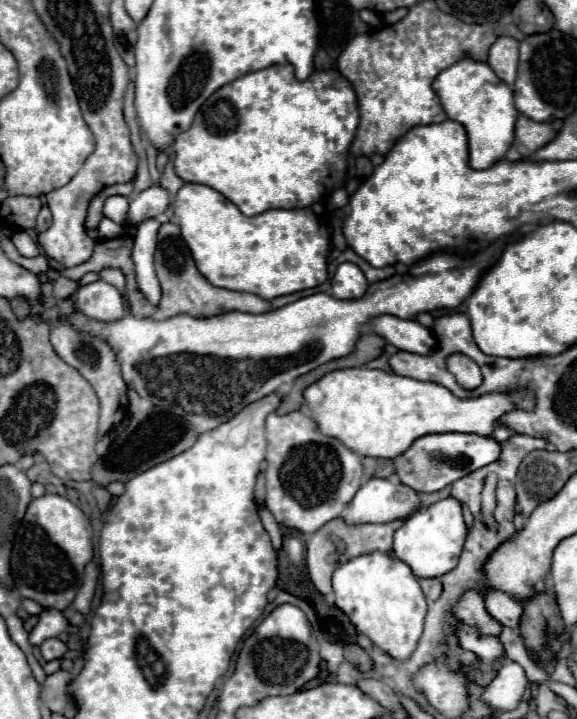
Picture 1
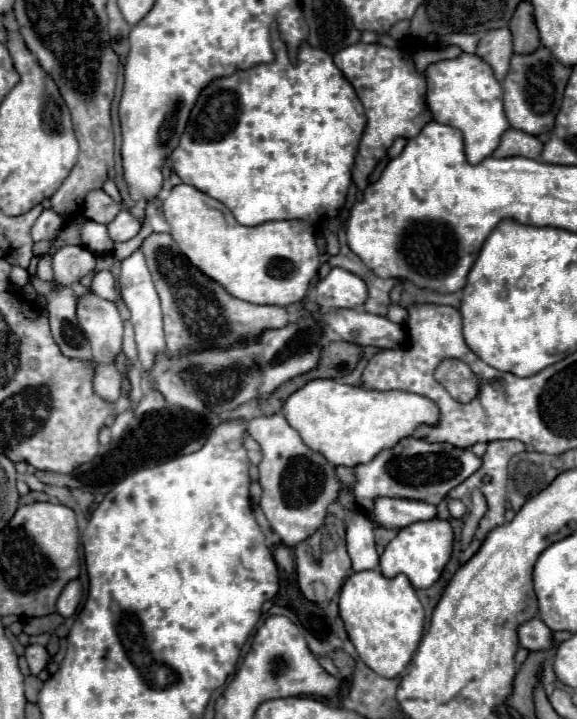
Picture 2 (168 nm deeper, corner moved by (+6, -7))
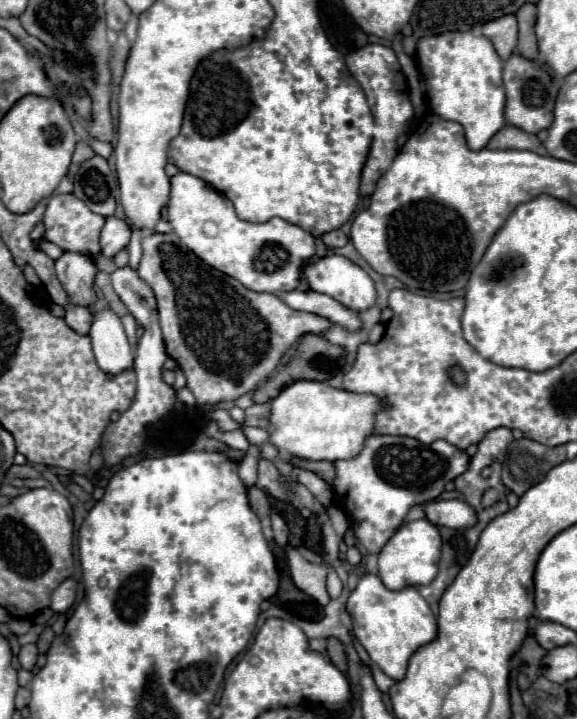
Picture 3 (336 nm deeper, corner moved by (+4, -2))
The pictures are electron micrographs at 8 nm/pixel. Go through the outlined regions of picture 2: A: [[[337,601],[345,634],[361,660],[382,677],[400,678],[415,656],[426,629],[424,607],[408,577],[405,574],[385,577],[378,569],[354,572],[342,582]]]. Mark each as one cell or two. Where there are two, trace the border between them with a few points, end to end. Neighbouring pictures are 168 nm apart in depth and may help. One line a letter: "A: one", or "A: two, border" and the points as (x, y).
A: one

